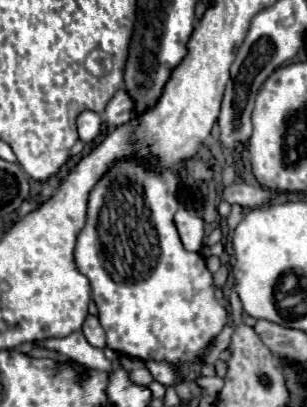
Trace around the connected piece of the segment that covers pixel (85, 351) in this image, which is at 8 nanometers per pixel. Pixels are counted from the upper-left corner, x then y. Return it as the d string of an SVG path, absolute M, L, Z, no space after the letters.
M73 332L65 338L47 338L47 340L39 340L33 344L39 348L55 350L79 364L87 364L87 368L91 368L91 370L107 372L107 368L111 368L111 364L107 364L107 358L103 356L103 350L91 346L87 342L87 338L83 336L83 332Z

